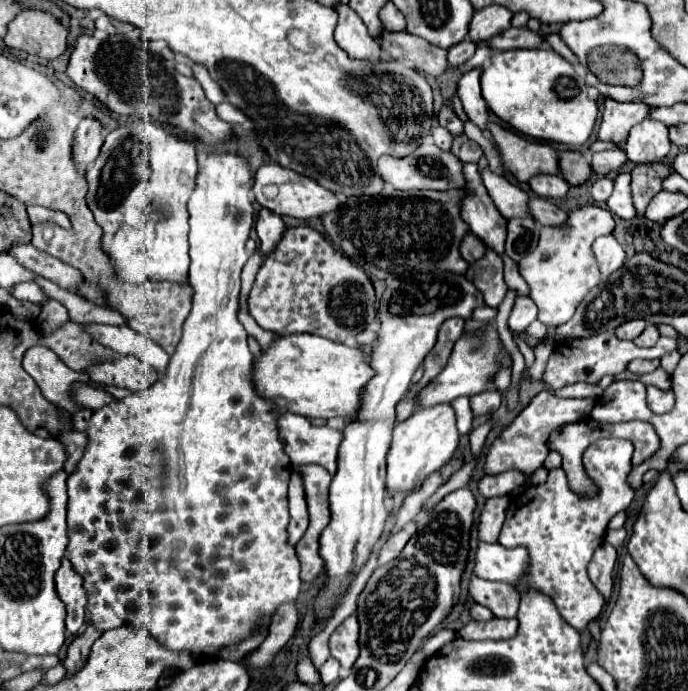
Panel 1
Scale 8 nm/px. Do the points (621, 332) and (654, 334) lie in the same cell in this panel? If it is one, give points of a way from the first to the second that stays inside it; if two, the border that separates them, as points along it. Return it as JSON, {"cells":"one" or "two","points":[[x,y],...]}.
{"cells":"two","points":[[633,341],[642,334],[642,331],[644,331],[644,329],[647,327],[647,324]]}

